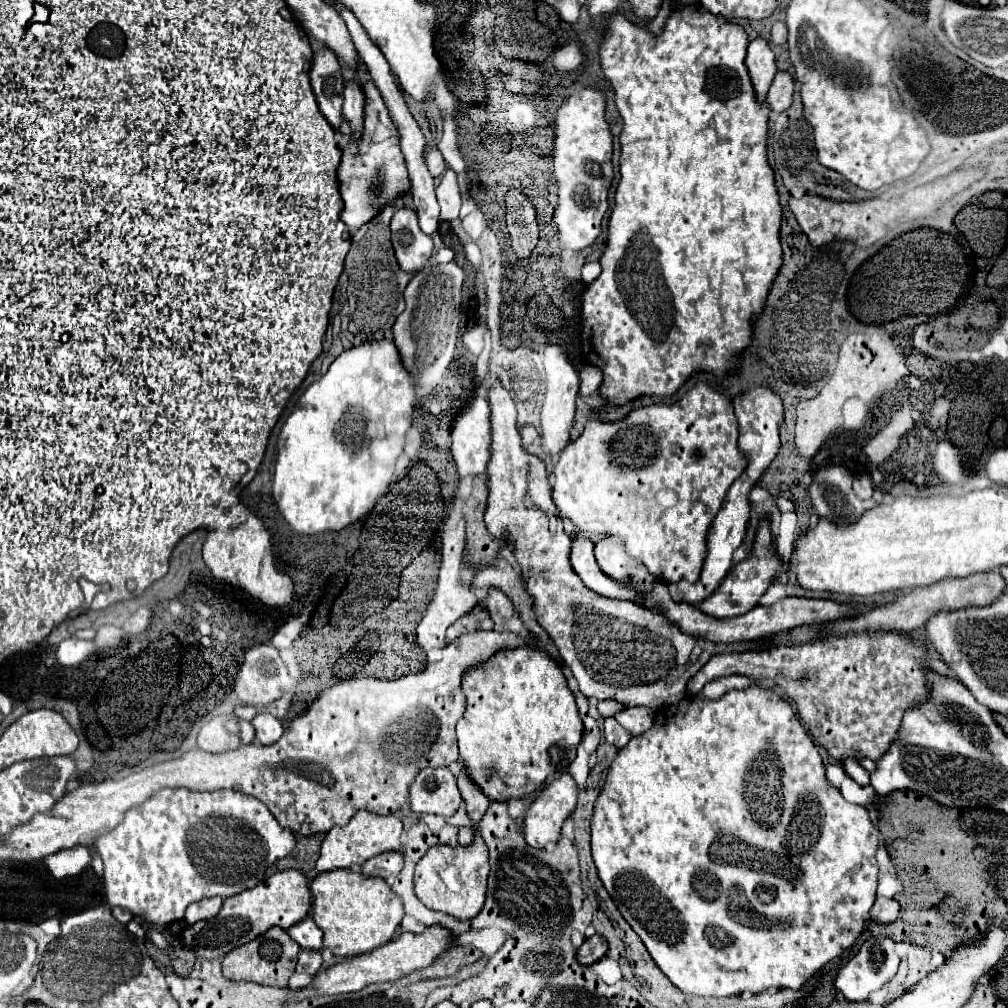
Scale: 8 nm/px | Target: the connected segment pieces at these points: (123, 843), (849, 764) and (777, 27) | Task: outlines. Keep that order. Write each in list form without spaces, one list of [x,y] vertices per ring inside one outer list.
[[[165,788],[147,798],[141,806],[127,810],[123,822],[95,842],[105,864],[105,896],[111,906],[133,912],[151,924],[163,926],[185,916],[185,908],[203,898],[229,898],[253,888],[263,872],[277,860],[291,854],[295,836],[283,828],[263,802],[237,790],[193,792],[185,788]]]
[[[847,760],[843,768],[845,768],[845,772],[847,772],[857,784],[861,784],[861,786],[867,786],[867,784],[869,784],[869,772],[867,772],[861,764],[857,764],[857,762],[853,762],[853,760]]]
[[[775,22],[771,28],[771,44],[785,44],[787,42],[787,26],[785,22]]]

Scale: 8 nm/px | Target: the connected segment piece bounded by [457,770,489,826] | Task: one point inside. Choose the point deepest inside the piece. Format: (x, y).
(475, 802)

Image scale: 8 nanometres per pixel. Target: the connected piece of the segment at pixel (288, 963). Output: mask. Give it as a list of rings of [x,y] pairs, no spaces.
[[[271,928],[267,934],[255,938],[253,942],[231,950],[223,958],[223,974],[229,980],[251,980],[251,982],[257,982],[261,986],[285,988],[289,982],[289,976],[295,972],[297,954],[299,954],[297,942],[293,942],[285,930]]]

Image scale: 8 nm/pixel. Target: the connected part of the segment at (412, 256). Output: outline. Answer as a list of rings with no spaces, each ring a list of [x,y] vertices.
[[[411,208],[395,210],[391,218],[391,242],[403,270],[421,270],[433,254],[433,240],[421,231],[418,216]]]

